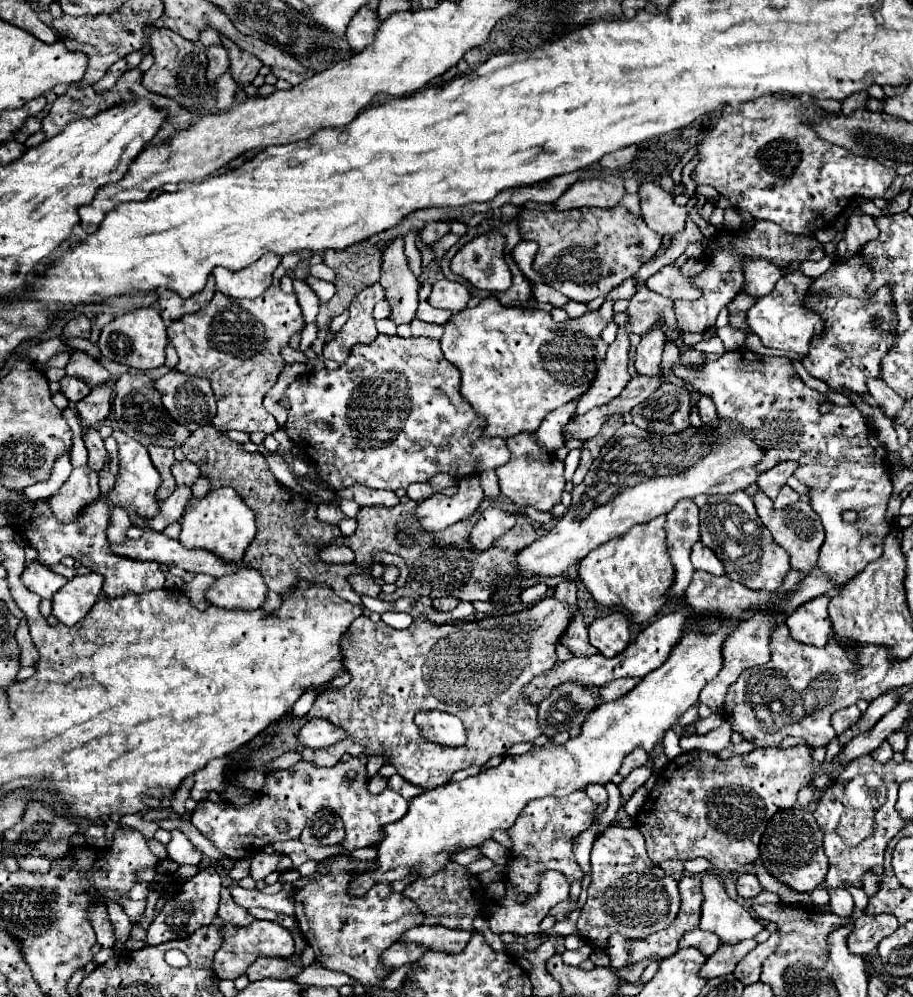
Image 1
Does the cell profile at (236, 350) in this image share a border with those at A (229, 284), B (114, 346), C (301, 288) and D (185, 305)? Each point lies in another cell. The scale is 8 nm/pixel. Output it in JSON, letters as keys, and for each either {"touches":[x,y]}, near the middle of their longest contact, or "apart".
{"A":{"touches":[242,298]},"B":{"touches":[166,332]},"C":{"touches":[300,308]},"D":{"touches":[196,311]}}

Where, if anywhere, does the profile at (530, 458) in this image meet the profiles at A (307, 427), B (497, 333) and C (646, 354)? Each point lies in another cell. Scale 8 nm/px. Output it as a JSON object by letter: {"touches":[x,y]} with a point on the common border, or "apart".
{"A":{"touches":[509,455]},"B":{"touches":[518,433]},"C":"apart"}

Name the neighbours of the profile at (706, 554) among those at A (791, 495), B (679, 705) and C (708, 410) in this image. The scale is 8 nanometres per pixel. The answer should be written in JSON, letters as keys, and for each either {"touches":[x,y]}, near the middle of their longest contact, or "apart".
{"A":"apart","B":{"touches":[709,572]},"C":"apart"}

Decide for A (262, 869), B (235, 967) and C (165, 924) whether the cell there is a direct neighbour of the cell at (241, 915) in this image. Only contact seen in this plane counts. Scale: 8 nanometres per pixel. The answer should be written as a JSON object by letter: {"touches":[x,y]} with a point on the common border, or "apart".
{"A":"apart","B":{"touches":[235,924]},"C":{"touches":[218,903]}}

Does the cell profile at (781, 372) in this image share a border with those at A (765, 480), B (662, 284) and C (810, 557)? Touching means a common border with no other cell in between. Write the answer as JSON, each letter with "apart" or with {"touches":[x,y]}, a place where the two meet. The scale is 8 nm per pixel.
{"A":{"touches":[782,461]},"B":"apart","C":{"touches":[823,531]}}

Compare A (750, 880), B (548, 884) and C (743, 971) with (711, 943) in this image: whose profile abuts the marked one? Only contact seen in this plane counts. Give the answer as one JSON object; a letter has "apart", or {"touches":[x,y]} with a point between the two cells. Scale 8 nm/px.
{"A":"apart","B":"apart","C":"apart"}

